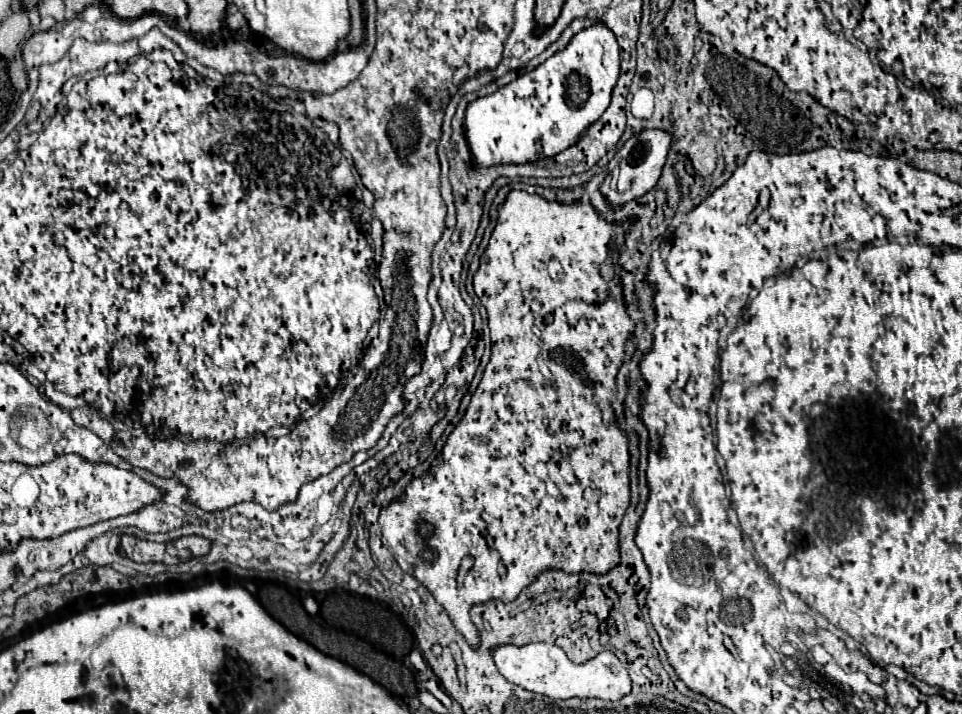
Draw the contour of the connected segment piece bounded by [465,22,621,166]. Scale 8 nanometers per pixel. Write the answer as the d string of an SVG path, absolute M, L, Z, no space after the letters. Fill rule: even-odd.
M597 22L577 32L569 40L565 50L555 52L537 68L517 76L513 82L499 88L497 92L471 102L469 108L465 110L465 138L477 164L479 166L525 164L525 162L535 162L543 156L559 154L559 150L573 146L579 140L579 134L587 130L593 122L597 122L611 102L611 90L620 75L619 53L615 34L603 22ZM537 140L541 140L543 144L541 152L537 152L535 148Z

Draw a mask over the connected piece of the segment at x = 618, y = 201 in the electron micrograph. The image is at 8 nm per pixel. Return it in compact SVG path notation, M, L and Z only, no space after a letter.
M647 128L647 130L641 130L639 134L633 134L623 144L623 148L617 150L615 158L609 162L611 172L607 174L605 182L601 184L601 192L607 196L607 200L613 206L621 206L623 202L641 198L643 194L647 194L651 188L657 186L657 180L661 176L669 148L671 148L671 134L665 130Z

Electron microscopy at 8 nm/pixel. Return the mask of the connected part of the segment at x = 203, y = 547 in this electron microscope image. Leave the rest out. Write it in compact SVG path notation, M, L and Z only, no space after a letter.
M183 536L179 542L181 542L179 548L191 550L193 556L205 556L211 548L211 542L207 538L201 538L201 536Z

